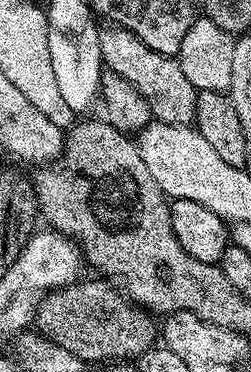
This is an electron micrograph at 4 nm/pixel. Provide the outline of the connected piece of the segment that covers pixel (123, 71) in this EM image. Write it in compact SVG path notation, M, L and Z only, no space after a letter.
M108 24L99 29L99 46L106 72L121 75L121 79L129 79L129 83L141 91L145 103L149 103L154 120L174 125L191 125L194 122L197 90L193 83L189 83L189 79L185 79L185 71L181 71L175 57L166 57L145 47L137 35L119 25Z

